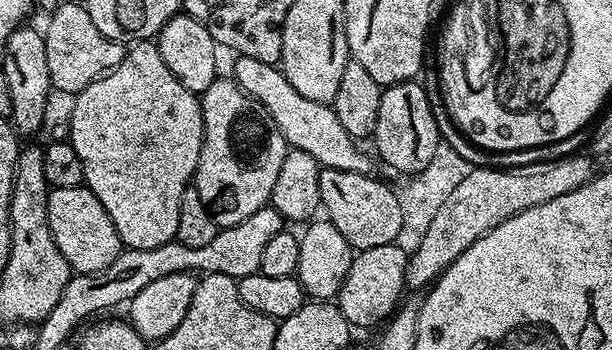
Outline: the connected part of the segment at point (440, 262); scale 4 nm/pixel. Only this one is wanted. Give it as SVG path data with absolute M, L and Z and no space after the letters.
M574 153L563 158L536 162L535 165L495 170L474 168L472 173L447 196L435 214L425 236L415 252L409 255L405 267L405 283L410 289L430 286L442 272L456 261L479 237L495 225L535 205L546 204L564 193L574 192L589 183L595 174L592 158L585 153Z

